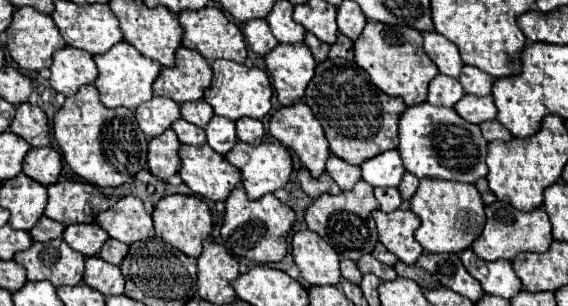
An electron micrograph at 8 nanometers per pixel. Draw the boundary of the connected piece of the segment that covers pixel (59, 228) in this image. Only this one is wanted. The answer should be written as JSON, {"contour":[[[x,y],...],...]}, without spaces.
{"contour":[[[43,215],[29,233],[31,233],[33,241],[51,241],[51,239],[61,237],[63,229],[65,229],[65,225],[61,225],[61,223],[57,223],[57,221]]]}

